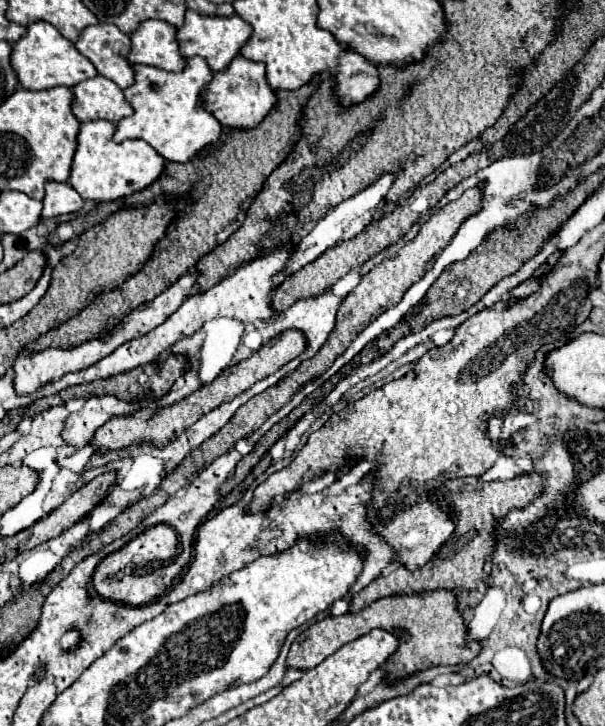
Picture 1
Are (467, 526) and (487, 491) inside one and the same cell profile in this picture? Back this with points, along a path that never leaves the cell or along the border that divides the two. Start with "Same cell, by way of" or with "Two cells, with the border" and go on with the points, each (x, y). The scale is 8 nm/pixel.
Same cell, by way of (481, 508)

